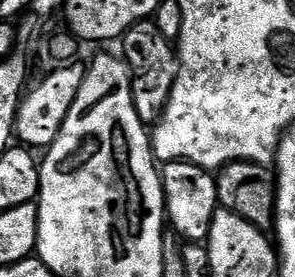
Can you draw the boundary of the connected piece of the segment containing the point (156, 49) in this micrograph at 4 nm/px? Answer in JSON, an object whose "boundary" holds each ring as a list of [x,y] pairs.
{"boundary":[[[145,20],[130,27],[123,36],[122,45],[122,57],[132,73],[134,112],[138,112],[138,120],[142,120],[145,126],[155,127],[168,106],[170,92],[174,92],[174,80],[178,80],[180,59],[177,47],[173,39],[158,32],[155,21],[152,20]]]}

